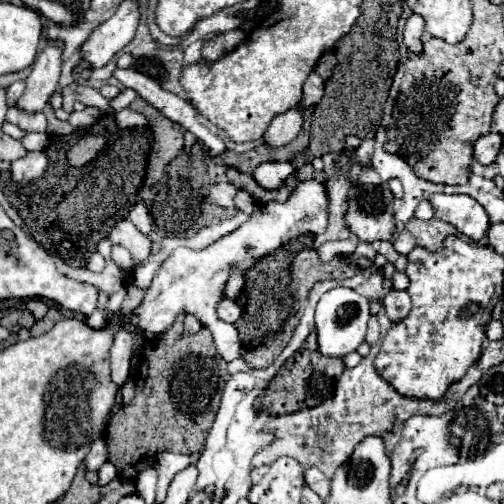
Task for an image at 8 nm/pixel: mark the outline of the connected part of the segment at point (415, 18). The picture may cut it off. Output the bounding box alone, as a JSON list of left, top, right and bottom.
[404,14,424,54]

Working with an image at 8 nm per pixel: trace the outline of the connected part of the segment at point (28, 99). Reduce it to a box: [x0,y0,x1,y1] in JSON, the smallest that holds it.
[16,42,60,114]

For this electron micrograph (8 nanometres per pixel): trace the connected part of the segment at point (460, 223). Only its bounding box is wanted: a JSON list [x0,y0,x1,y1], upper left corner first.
[430,194,490,242]

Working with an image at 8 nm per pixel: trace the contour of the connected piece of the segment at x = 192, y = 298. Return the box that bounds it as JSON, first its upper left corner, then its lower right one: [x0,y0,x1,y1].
[132,180,328,362]

